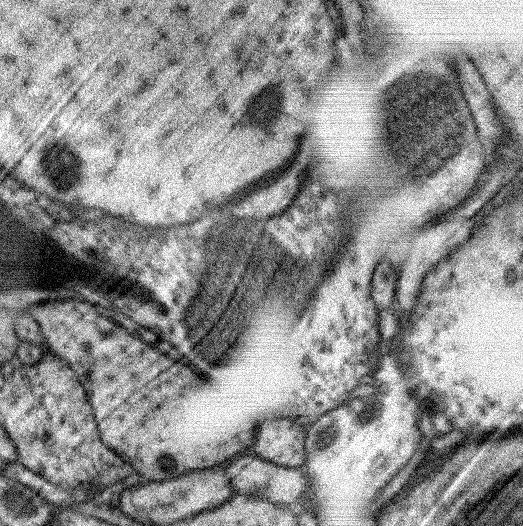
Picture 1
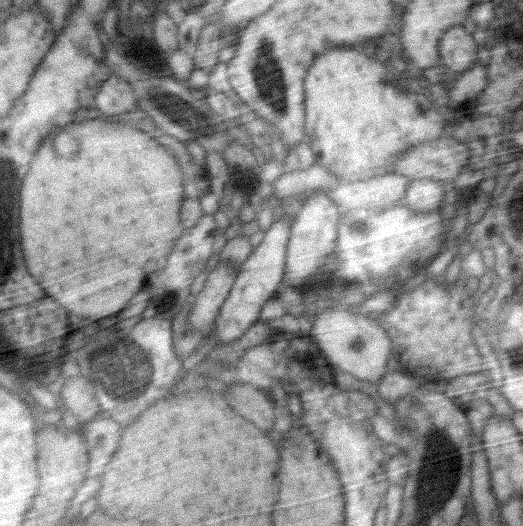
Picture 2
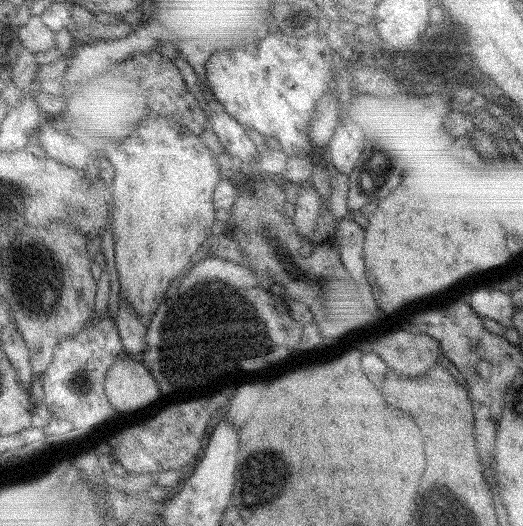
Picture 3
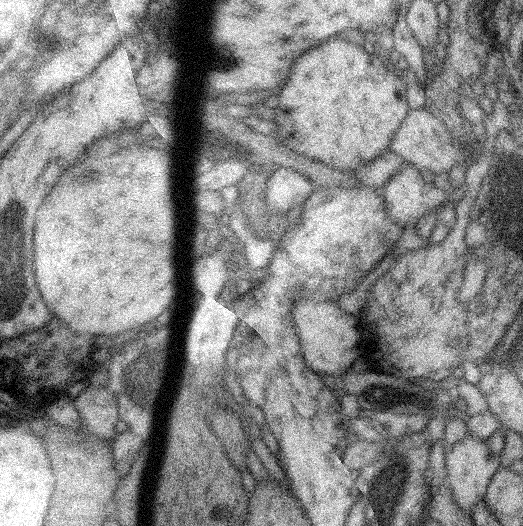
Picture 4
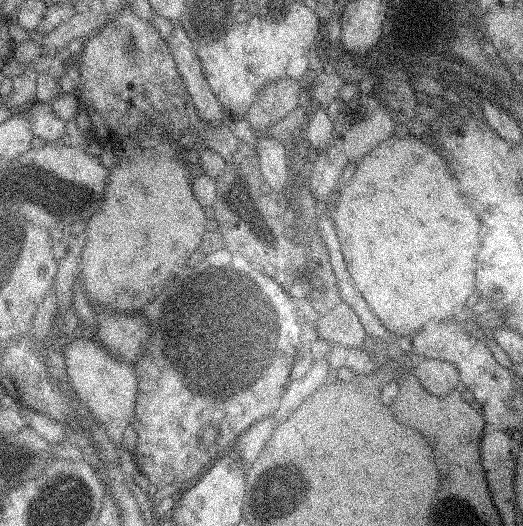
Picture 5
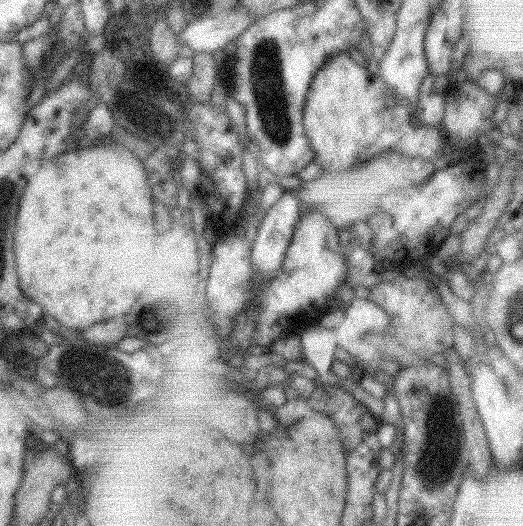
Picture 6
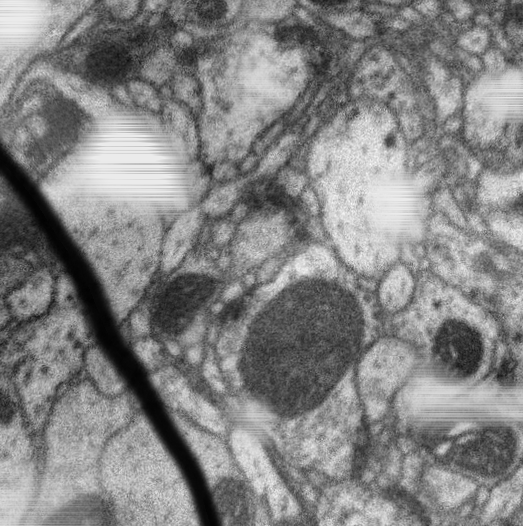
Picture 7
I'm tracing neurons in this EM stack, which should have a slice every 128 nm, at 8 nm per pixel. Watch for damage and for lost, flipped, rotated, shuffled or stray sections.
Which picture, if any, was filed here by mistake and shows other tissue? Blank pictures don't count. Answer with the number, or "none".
1

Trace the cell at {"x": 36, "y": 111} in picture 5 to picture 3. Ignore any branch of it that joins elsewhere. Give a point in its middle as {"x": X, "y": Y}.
{"x": 60, "y": 147}

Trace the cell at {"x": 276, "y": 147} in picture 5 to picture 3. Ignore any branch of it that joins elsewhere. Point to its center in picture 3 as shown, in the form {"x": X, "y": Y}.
{"x": 308, "y": 207}

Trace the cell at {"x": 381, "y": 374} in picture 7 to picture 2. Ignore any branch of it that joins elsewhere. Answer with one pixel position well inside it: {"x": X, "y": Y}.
{"x": 354, "y": 344}

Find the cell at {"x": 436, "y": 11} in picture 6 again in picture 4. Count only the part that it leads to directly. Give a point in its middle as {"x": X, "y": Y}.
{"x": 423, "y": 18}

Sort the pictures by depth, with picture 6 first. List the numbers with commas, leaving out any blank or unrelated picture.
6, 2, 4, 7, 3, 5

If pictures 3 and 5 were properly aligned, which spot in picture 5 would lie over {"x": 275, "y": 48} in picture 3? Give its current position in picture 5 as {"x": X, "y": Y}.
{"x": 257, "y": 29}

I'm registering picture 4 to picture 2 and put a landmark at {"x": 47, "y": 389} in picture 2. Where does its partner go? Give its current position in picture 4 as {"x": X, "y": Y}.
{"x": 57, "y": 405}

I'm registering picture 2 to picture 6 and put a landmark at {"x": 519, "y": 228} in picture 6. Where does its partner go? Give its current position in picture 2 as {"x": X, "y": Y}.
{"x": 522, "y": 240}

